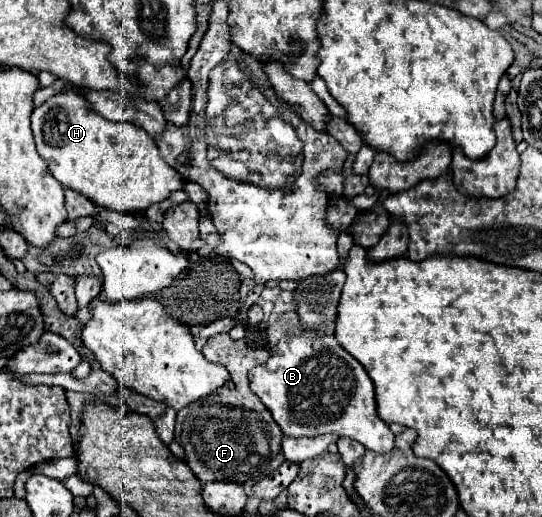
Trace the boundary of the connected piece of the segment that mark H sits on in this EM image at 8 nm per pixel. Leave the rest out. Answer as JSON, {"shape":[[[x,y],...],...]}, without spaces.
{"shape":[[[75,90],[67,94],[55,94],[43,106],[35,108],[31,114],[31,128],[39,156],[47,162],[53,178],[57,178],[63,188],[71,188],[83,194],[95,206],[101,206],[105,210],[117,210],[123,214],[137,214],[145,212],[151,204],[167,200],[171,192],[183,190],[183,178],[159,156],[159,148],[143,128],[125,122],[111,122],[99,116],[97,112],[87,108],[85,98]]]}

